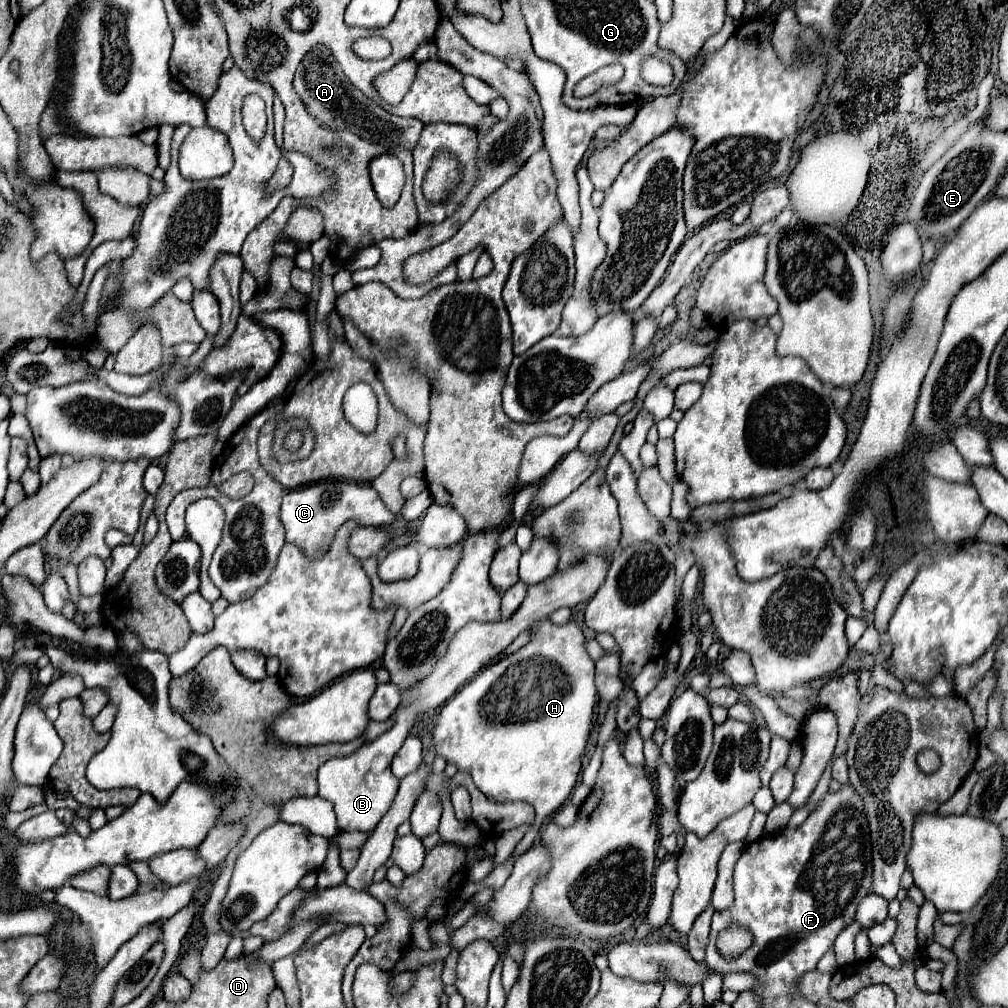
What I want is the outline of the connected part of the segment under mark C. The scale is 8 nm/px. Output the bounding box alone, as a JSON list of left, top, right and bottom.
[281,481,395,559]

